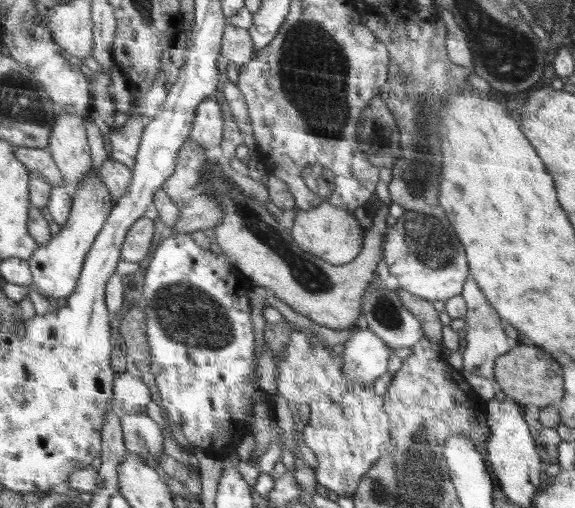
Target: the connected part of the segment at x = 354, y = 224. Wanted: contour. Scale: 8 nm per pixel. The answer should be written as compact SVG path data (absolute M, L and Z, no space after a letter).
M321 204L321 208L313 207L309 210L299 210L290 230L294 243L297 243L303 250L320 256L329 264L352 263L352 260L363 250L365 231L359 220L348 209L337 205Z

